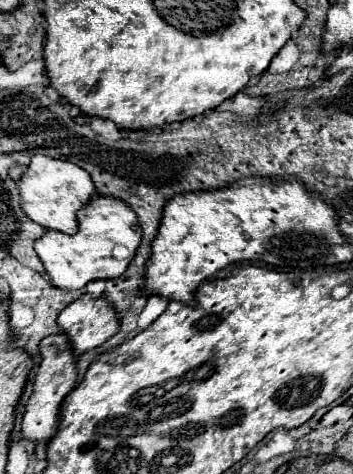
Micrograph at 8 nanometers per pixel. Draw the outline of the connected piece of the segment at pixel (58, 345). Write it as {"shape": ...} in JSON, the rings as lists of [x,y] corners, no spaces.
{"shape":[[[63,333],[49,335],[49,337],[41,339],[39,357],[41,357],[39,367],[37,367],[33,379],[29,381],[29,385],[33,387],[33,393],[25,405],[25,413],[21,419],[21,437],[27,439],[29,443],[35,443],[35,445],[47,445],[47,441],[57,433],[59,405],[61,405],[63,397],[75,387],[77,369],[75,369],[73,349]]]}

